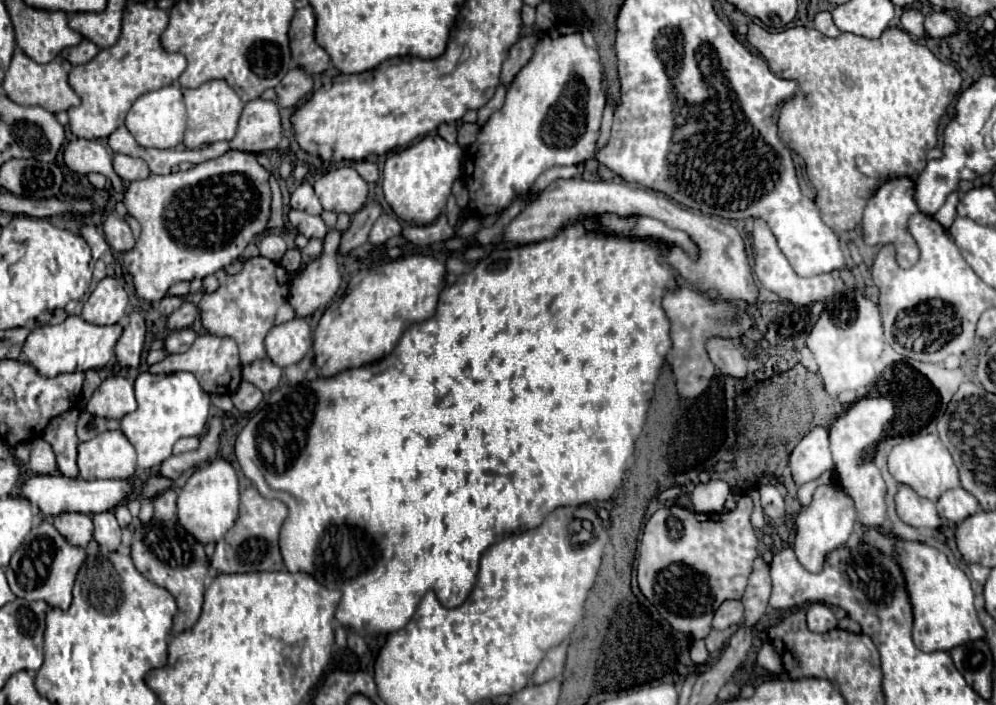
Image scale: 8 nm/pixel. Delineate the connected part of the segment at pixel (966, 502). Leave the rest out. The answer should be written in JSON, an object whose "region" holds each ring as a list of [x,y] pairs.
{"region":[[[963,487],[945,491],[941,495],[941,499],[937,501],[937,509],[941,513],[941,517],[945,517],[951,523],[961,523],[965,521],[969,515],[977,513],[979,503],[977,499],[973,499],[973,495],[969,495],[969,491],[965,491]]]}

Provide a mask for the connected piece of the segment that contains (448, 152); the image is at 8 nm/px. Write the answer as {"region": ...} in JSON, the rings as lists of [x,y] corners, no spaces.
{"region":[[[427,135],[421,141],[409,145],[387,157],[383,169],[383,191],[393,213],[401,221],[411,225],[429,225],[437,219],[451,195],[453,183],[463,171],[463,149],[451,145],[439,135]]]}

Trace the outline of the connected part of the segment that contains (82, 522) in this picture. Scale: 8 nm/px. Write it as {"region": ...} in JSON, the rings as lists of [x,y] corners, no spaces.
{"region":[[[61,513],[55,517],[53,525],[73,547],[87,547],[93,539],[93,521],[85,513]]]}

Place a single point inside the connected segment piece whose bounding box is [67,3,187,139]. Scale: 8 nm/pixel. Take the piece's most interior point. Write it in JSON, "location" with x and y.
{"location":[108,86]}

